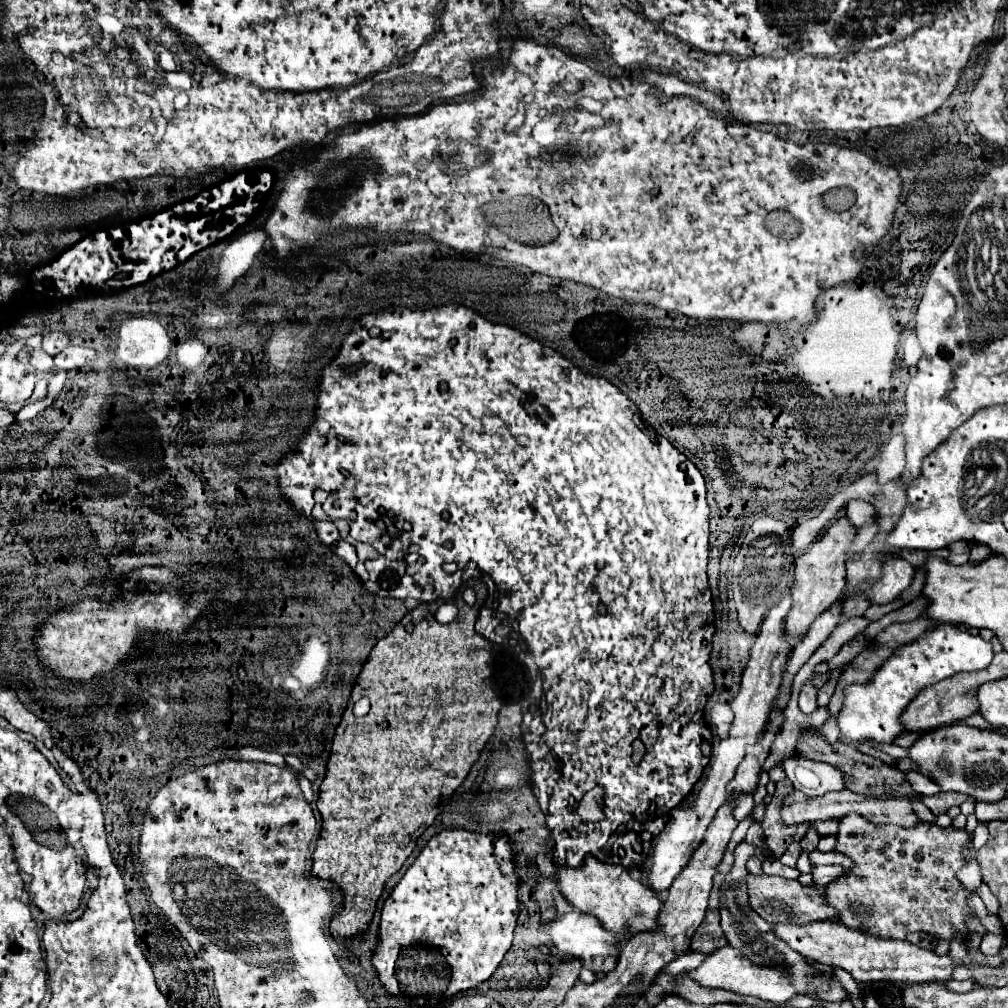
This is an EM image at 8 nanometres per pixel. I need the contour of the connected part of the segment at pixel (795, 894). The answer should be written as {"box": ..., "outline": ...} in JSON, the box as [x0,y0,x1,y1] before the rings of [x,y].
{"box":[748,874,838,924],"outline":[[[748,874],[748,894],[750,894],[750,906],[770,924],[812,924],[812,922],[824,922],[824,920],[836,920],[838,910],[826,904],[826,898],[822,892],[802,886],[798,880],[786,880],[780,876],[752,876]]]}

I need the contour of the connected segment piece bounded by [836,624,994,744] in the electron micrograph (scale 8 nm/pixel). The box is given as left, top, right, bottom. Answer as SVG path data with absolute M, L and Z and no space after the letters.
M952 624L930 626L914 642L898 646L866 684L850 684L844 690L844 704L836 716L840 738L850 742L892 744L896 738L906 734L900 716L920 690L946 680L952 674L984 670L990 666L992 658L992 644L982 640L982 636L970 634L966 628Z

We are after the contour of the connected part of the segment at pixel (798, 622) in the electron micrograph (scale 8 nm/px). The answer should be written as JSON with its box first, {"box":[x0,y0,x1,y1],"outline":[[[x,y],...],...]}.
{"box":[782,518,856,650],"outline":[[[842,518],[834,522],[822,536],[818,536],[816,542],[812,542],[800,558],[796,558],[792,608],[784,618],[784,634],[782,634],[782,640],[790,646],[790,650],[794,650],[804,640],[812,622],[838,602],[846,586],[846,556],[848,556],[846,550],[852,544],[854,536],[856,528],[846,518]]]}

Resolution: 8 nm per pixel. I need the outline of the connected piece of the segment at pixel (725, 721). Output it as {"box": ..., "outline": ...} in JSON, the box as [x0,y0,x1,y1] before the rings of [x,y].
{"box":[708,704,734,738],"outline":[[[716,704],[716,706],[710,710],[708,718],[710,718],[710,724],[716,726],[718,736],[720,736],[720,738],[726,738],[726,736],[728,736],[728,730],[730,730],[730,722],[732,722],[732,718],[734,718],[734,714],[732,714],[732,710],[728,708],[728,705]]]}

